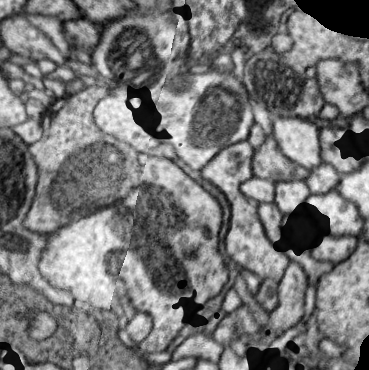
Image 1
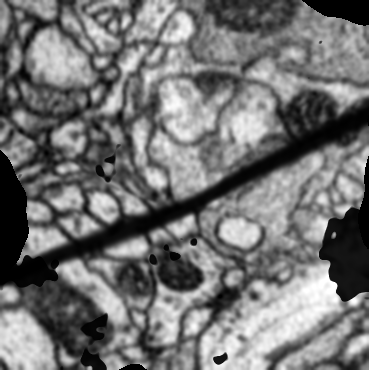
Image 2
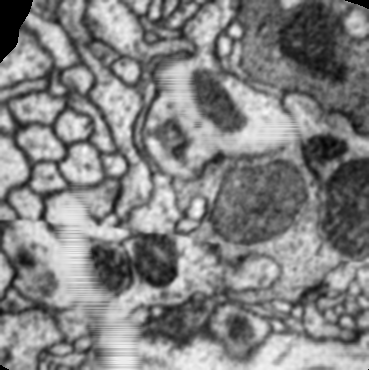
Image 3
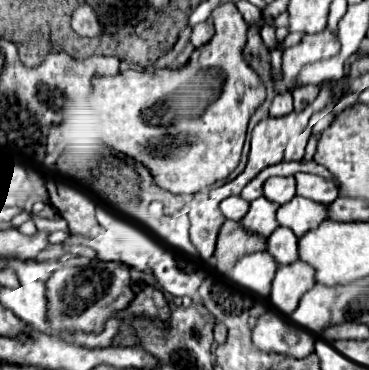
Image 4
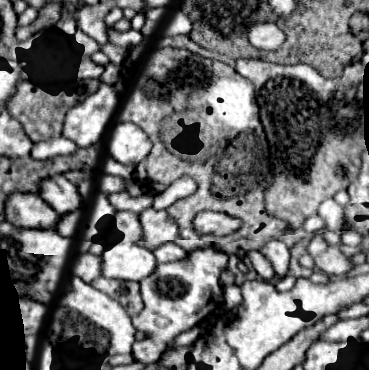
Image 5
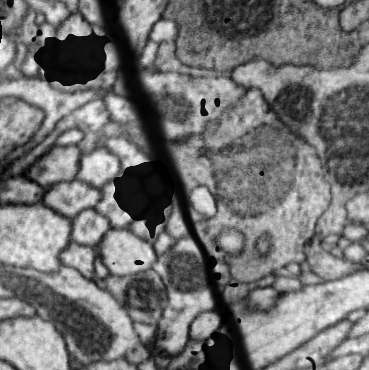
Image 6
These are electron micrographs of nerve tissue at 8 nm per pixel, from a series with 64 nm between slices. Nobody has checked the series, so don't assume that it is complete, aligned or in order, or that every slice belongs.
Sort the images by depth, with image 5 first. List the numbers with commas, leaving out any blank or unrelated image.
5, 2, 6, 3, 4, 1

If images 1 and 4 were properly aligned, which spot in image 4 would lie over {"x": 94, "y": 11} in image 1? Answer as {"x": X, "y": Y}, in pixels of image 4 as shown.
{"x": 22, "y": 330}

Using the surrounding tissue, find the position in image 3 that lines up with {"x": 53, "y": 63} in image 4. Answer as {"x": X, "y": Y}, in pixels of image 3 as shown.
{"x": 346, "y": 122}

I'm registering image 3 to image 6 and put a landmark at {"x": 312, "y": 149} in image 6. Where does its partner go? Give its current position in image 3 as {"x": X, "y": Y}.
{"x": 318, "y": 205}

